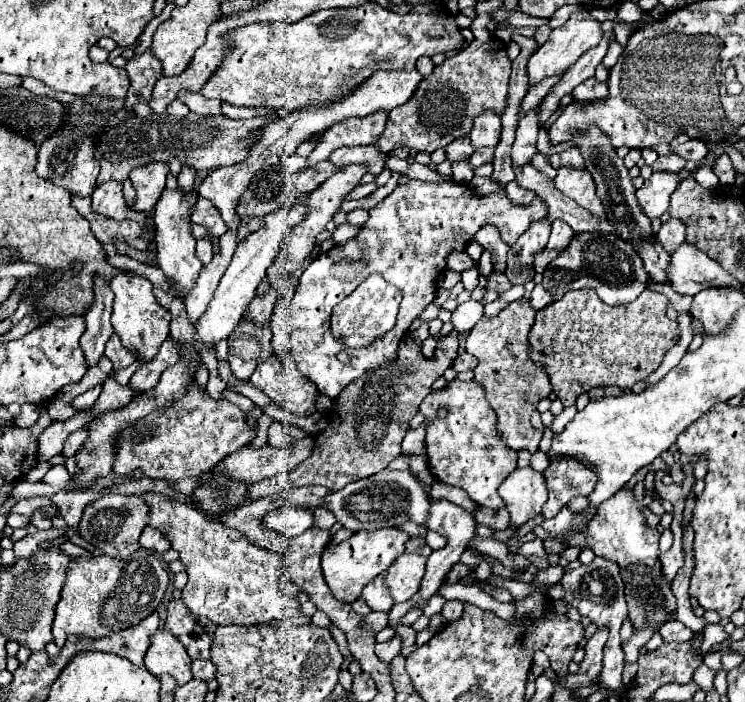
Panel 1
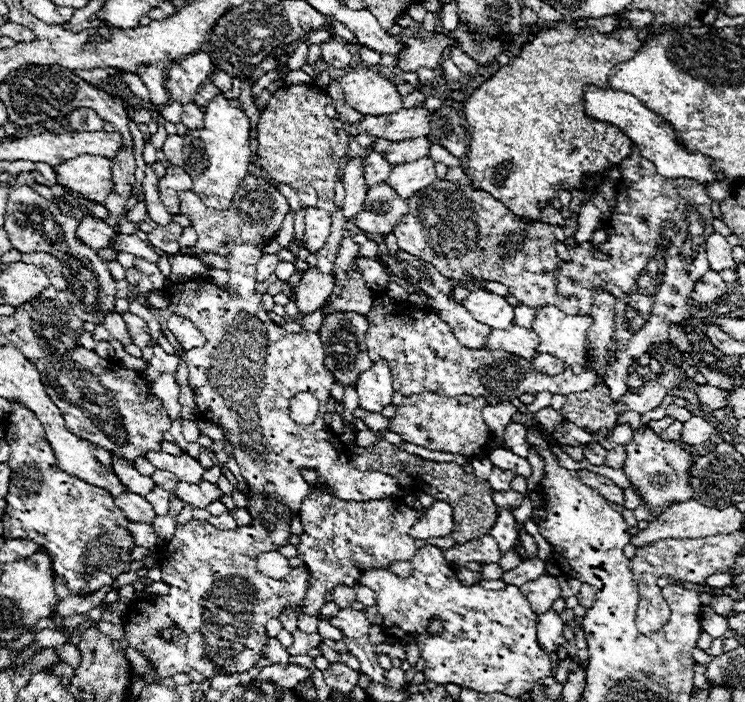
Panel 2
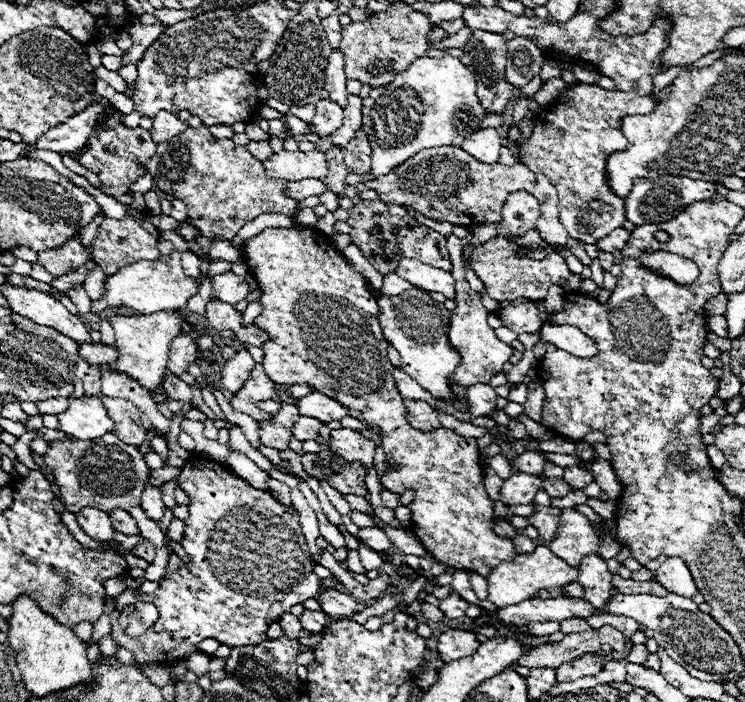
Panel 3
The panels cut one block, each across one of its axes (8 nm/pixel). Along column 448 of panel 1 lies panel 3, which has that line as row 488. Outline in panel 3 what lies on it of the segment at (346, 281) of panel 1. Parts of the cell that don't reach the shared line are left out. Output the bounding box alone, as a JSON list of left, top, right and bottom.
[111,460,320,664]

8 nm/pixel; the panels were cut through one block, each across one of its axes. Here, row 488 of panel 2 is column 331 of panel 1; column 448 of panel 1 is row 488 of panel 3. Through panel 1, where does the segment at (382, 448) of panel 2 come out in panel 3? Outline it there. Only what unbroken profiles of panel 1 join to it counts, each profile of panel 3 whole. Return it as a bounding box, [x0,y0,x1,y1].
[304,450,368,496]

